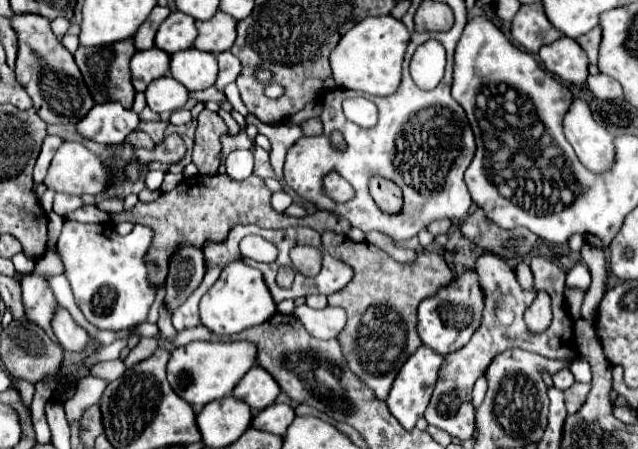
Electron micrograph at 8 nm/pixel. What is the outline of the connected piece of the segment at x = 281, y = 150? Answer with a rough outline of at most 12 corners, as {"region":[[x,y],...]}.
{"region":[[247,115],[271,143],[271,166],[283,179],[287,149],[303,136],[300,125],[274,127]]}

